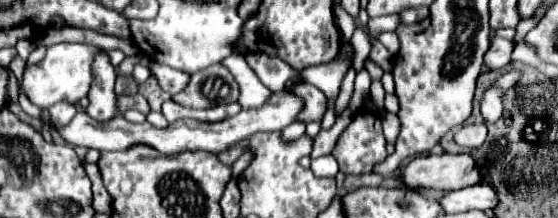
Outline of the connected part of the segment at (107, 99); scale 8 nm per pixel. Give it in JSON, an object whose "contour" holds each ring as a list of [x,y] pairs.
{"contour":[[[98,50],[98,58],[94,58],[94,82],[90,86],[90,106],[86,112],[98,120],[106,122],[116,116],[116,94],[114,94],[116,72],[110,66],[110,56],[106,50]]]}

